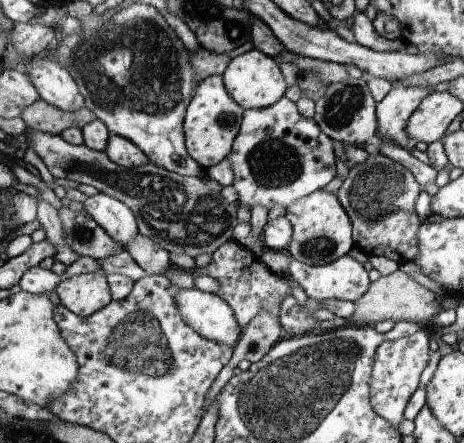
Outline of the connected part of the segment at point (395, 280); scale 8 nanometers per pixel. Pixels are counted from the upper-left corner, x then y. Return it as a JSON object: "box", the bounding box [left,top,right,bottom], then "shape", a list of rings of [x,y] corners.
{"box":[347,270,441,326],"shape":[[[396,270],[387,276],[381,276],[370,284],[369,291],[355,301],[356,307],[352,317],[347,319],[354,325],[374,326],[379,321],[413,321],[424,325],[441,311],[438,294],[416,282],[407,273]]]}

